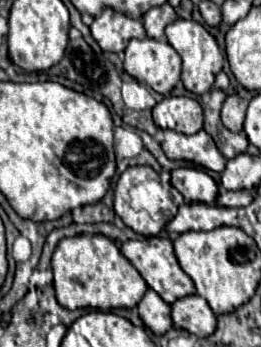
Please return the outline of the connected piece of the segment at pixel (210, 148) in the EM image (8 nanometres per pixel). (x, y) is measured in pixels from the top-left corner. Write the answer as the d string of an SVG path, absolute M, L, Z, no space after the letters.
M167 129L163 131L161 147L169 159L191 161L195 165L201 165L217 173L221 173L227 163L227 159L221 155L213 139L203 129L193 135L183 135L183 133Z

